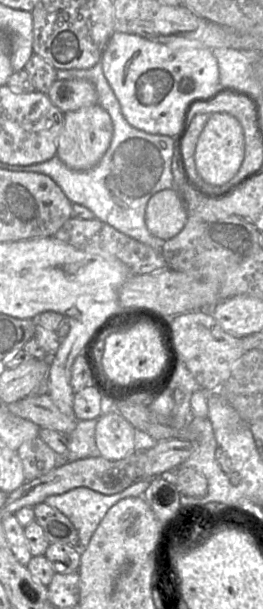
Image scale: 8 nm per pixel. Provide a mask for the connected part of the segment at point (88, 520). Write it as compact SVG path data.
M140 480L112 495L105 495L87 487L78 487L64 494L50 496L44 503L59 510L73 523L79 534L77 549L82 554L108 510L122 499L142 497L150 480Z

